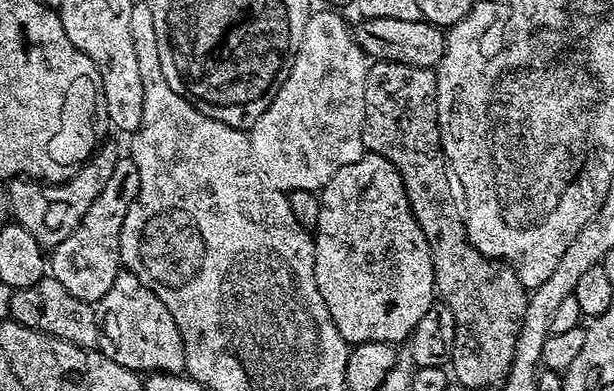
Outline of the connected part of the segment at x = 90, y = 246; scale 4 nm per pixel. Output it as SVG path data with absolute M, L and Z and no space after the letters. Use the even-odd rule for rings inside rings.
M119 158L112 175L105 184L104 190L96 197L96 202L84 214L80 226L60 242L48 256L48 272L68 294L73 294L84 302L97 305L112 290L112 282L116 282L122 259L120 258L120 230L124 226L124 214L128 214L128 206L136 198L140 190L140 170L136 170L136 162L129 158Z

